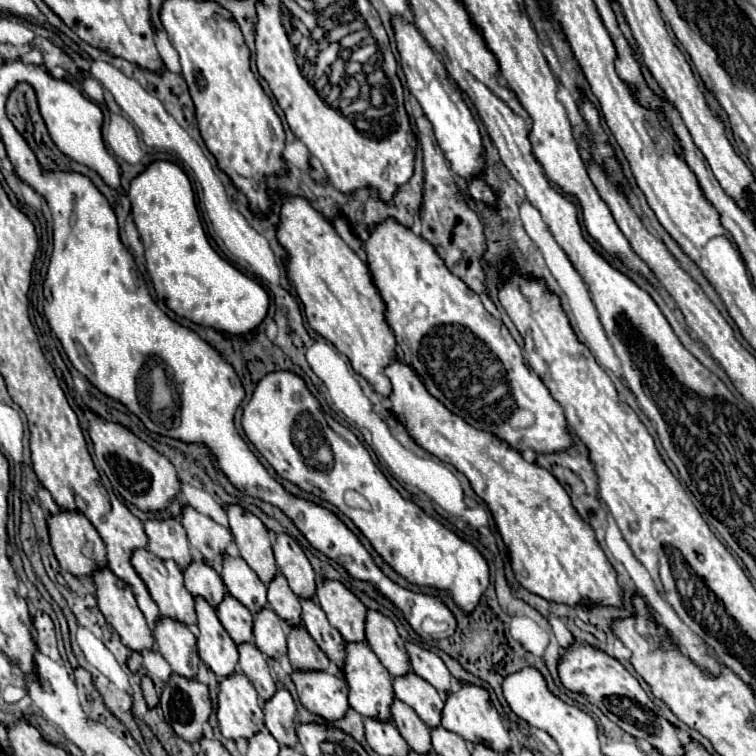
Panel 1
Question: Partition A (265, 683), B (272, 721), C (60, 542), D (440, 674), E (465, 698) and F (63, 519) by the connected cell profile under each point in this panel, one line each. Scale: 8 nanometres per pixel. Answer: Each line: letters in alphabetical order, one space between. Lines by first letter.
A
B
C F
D
E

